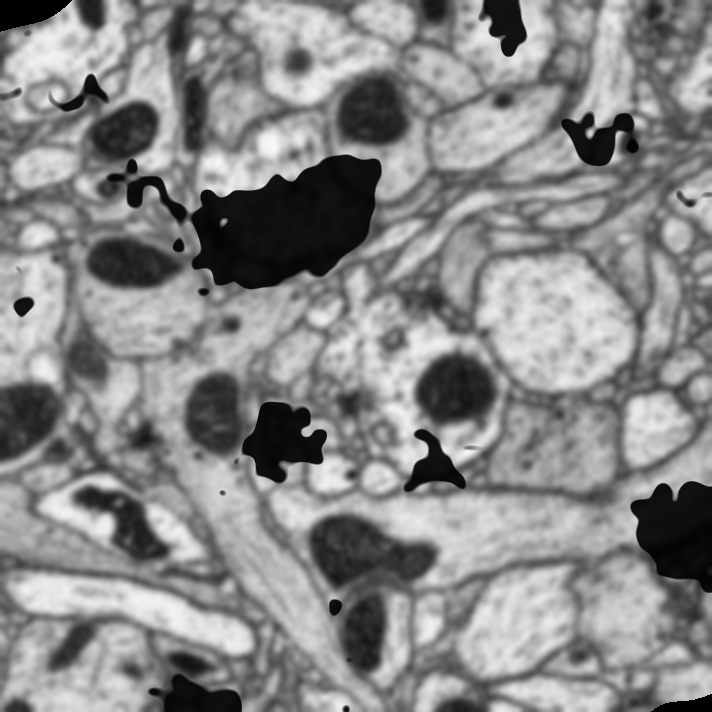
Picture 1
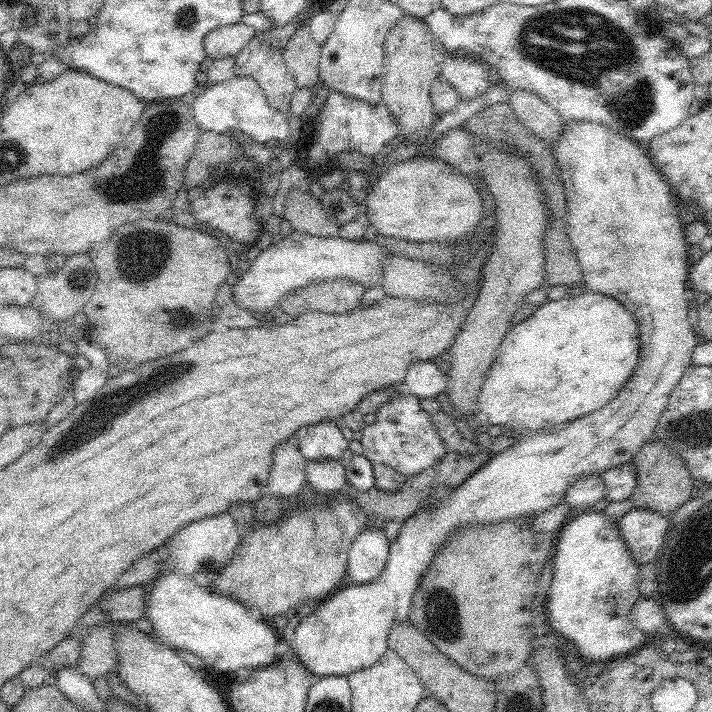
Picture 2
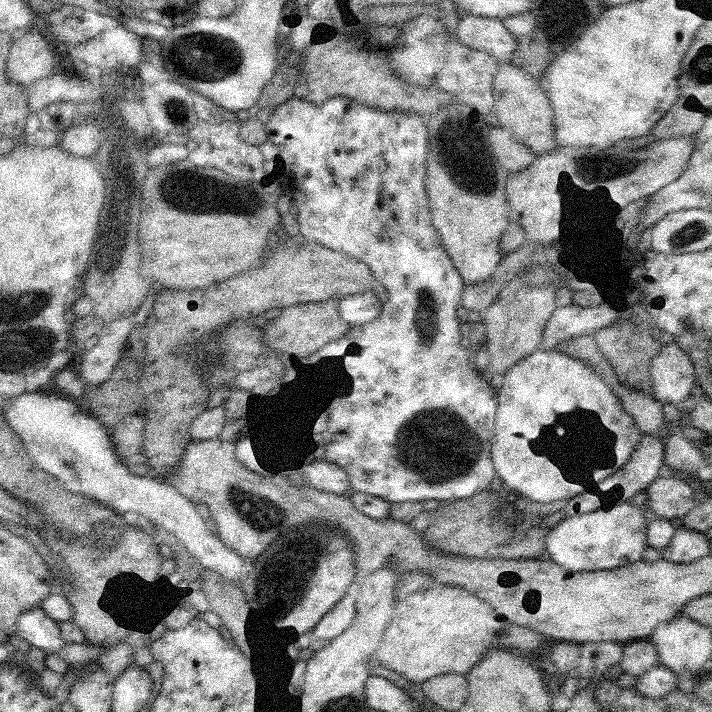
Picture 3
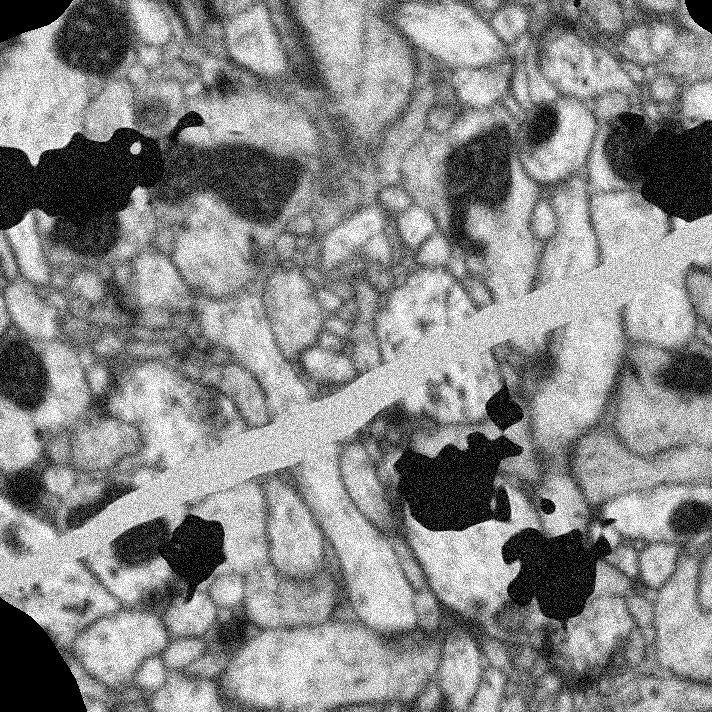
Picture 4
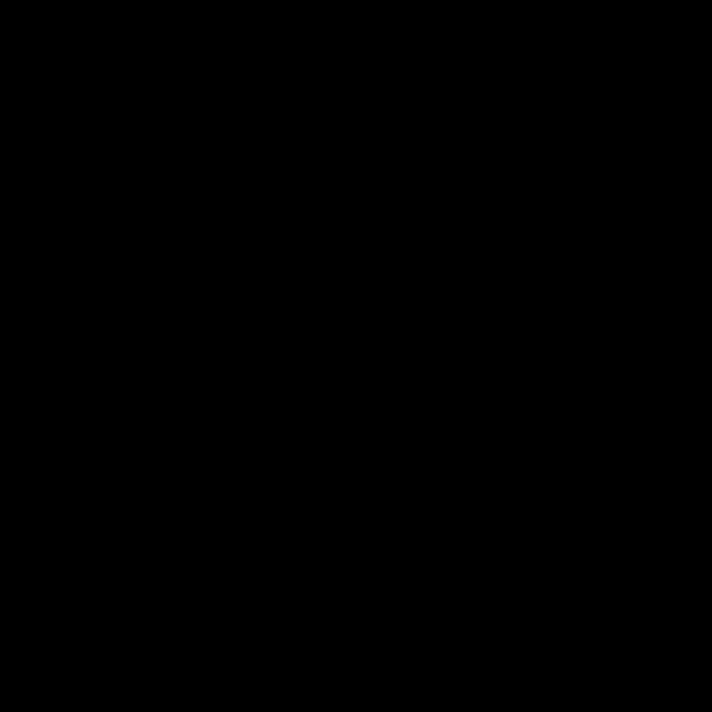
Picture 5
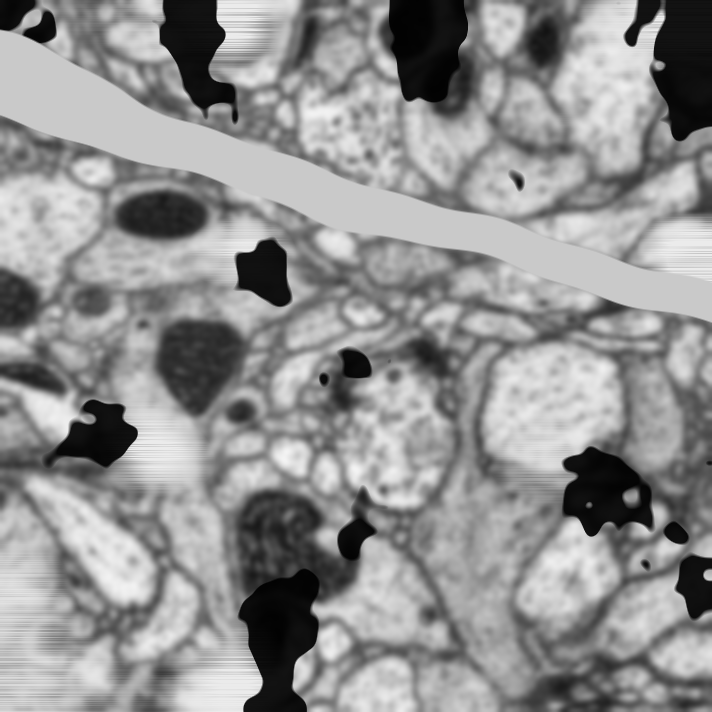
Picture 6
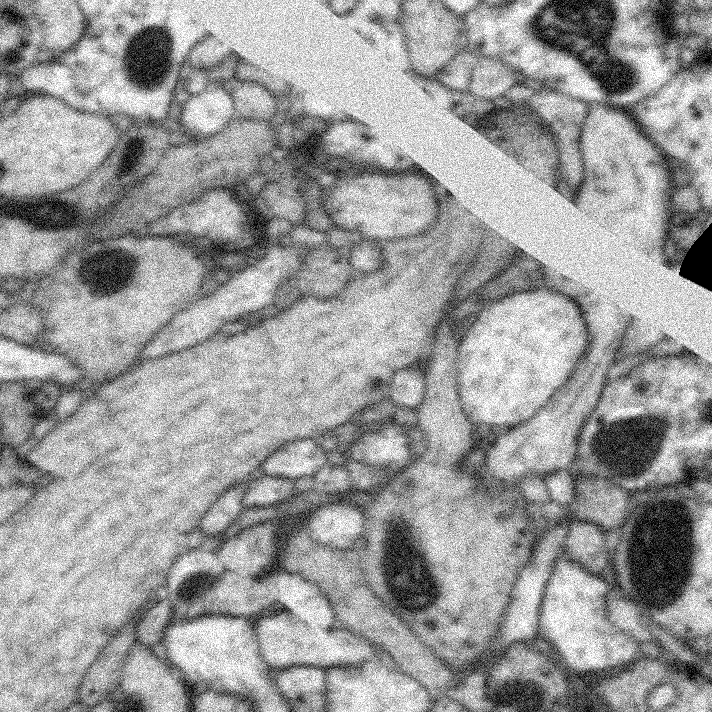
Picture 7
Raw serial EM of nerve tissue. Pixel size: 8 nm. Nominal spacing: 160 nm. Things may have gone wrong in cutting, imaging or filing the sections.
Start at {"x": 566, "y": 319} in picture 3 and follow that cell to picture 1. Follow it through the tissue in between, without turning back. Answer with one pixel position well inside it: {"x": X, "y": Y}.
{"x": 574, "y": 215}

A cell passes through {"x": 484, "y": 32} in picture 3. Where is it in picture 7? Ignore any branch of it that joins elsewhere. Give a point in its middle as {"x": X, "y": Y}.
{"x": 490, "y": 79}

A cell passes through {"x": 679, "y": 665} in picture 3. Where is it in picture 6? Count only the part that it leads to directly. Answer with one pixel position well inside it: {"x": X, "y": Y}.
{"x": 694, "y": 655}

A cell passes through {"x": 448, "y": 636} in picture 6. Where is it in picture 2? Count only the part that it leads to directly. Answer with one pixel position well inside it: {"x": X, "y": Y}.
{"x": 313, "y": 554}

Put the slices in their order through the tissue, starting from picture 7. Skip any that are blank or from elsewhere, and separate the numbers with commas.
7, 2, 4, 6, 1, 3

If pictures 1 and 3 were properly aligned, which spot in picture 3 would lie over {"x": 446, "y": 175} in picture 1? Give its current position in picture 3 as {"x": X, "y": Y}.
{"x": 508, "y": 238}

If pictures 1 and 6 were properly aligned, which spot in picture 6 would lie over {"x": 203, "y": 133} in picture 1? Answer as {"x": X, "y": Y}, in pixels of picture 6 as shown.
{"x": 309, "y": 66}

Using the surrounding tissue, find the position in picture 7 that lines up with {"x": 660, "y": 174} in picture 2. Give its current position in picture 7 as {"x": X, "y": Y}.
{"x": 652, "y": 139}

